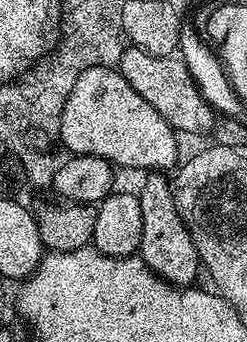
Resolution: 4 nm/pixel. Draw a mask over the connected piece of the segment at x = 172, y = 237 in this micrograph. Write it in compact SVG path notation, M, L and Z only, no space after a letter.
M148 173L143 176L144 184L138 188L142 205L142 241L139 258L165 283L173 287L186 287L197 282L196 274L201 274L202 264L194 249L194 241L176 208L173 184L164 173Z

